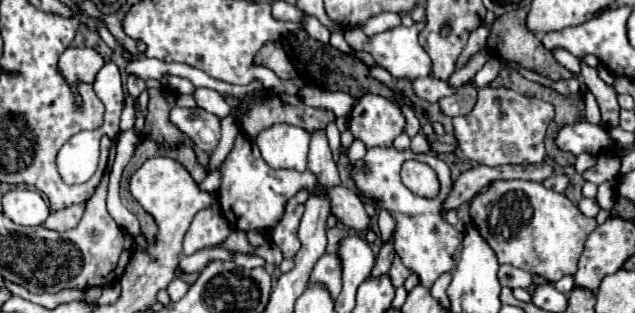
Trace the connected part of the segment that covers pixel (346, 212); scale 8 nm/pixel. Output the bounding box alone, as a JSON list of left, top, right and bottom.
[330,186,370,232]

